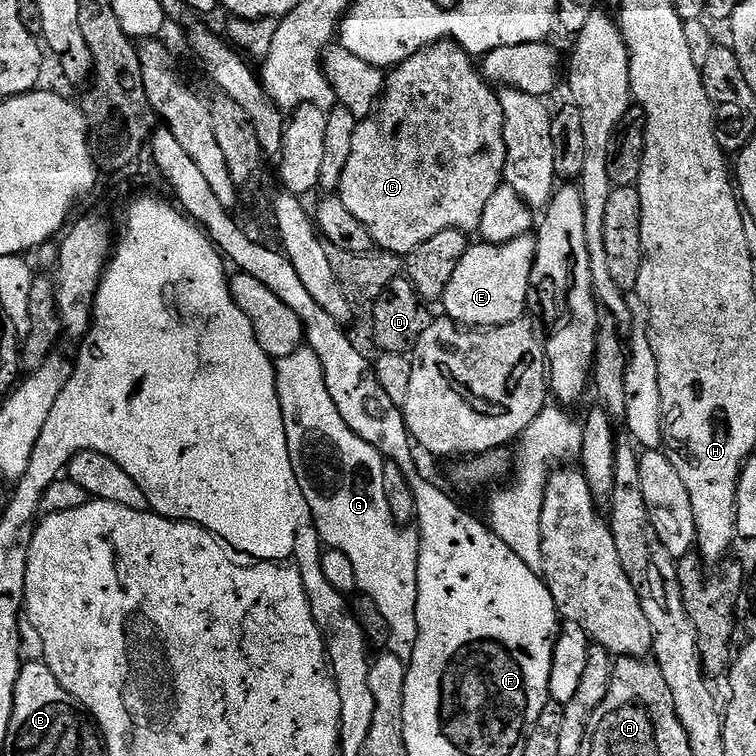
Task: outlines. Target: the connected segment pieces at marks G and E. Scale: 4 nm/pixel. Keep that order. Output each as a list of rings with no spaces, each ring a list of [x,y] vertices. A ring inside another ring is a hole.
[[[301,346],[296,352],[275,361],[276,385],[282,406],[282,418],[286,426],[286,442],[290,450],[290,462],[306,494],[306,502],[312,511],[321,541],[329,548],[342,550],[354,565],[357,589],[365,592],[376,603],[382,619],[388,623],[388,636],[392,639],[390,651],[406,662],[411,661],[412,651],[418,642],[418,558],[420,538],[415,531],[405,530],[390,514],[390,502],[386,502],[384,489],[385,457],[374,445],[367,444],[342,418],[330,390],[326,388],[324,367],[312,348]]]
[[[518,236],[501,244],[473,243],[450,278],[442,297],[443,315],[455,324],[473,330],[497,328],[521,319],[530,300],[530,270],[536,257],[536,237]]]

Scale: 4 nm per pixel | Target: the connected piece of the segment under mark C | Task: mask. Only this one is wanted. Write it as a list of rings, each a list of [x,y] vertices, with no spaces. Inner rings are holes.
[[[451,38],[437,40],[427,48],[418,50],[387,73],[384,94],[378,107],[372,115],[357,123],[350,158],[346,161],[346,170],[342,170],[338,195],[346,210],[350,210],[350,214],[354,214],[354,218],[358,218],[358,222],[362,222],[366,230],[370,230],[370,238],[377,249],[393,252],[396,256],[404,258],[415,248],[422,246],[422,242],[434,238],[434,234],[442,234],[442,230],[456,228],[465,234],[475,233],[482,222],[482,210],[486,210],[486,201],[490,194],[494,194],[494,190],[500,188],[504,179],[504,163],[507,161],[503,110],[497,89],[484,79],[478,71],[477,61],[475,64],[472,60],[475,59]]]

